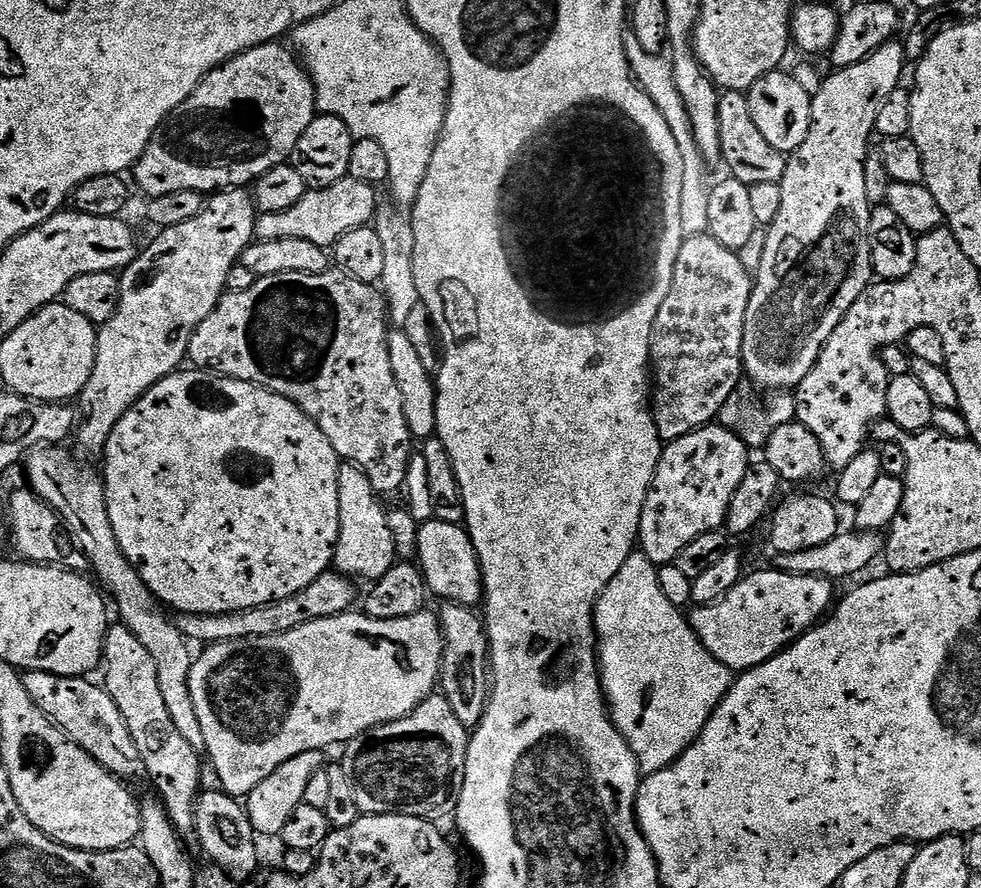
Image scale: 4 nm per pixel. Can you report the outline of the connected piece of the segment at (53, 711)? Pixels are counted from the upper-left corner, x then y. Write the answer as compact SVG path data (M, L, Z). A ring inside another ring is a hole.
M25 671L23 677L34 706L38 706L38 710L42 710L42 714L50 717L70 739L78 742L78 746L82 746L82 750L86 750L86 754L96 759L107 772L128 782L132 782L135 776L145 775L142 754L138 754L138 746L134 746L134 738L130 738L130 726L126 726L126 718L122 718L122 710L114 706L114 698L110 698L110 694L103 686L99 683L91 684L91 679L82 676L59 676L49 672Z

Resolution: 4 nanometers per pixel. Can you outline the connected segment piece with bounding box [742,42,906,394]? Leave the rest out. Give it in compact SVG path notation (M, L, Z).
M903 43L883 44L878 50L874 50L874 54L870 54L870 58L866 58L854 66L829 71L830 74L825 78L824 85L818 90L815 89L812 97L810 134L806 134L806 142L802 142L802 146L798 146L798 150L788 156L786 174L779 182L782 186L782 210L778 212L778 218L775 222L767 225L766 248L763 251L761 265L754 272L750 306L746 306L746 326L742 334L744 376L747 379L752 379L760 388L769 388L767 390L769 393L775 394L785 390L794 390L800 385L802 378L806 378L806 374L810 374L810 370L814 370L814 362L818 362L830 334L834 334L834 330L838 326L838 322L842 322L846 310L850 310L850 306L854 306L854 302L858 302L858 298L868 289L869 284L873 283L872 251L870 250L870 234L868 233L873 205L869 204L866 198L864 164L868 161L870 151L868 143L874 140L878 110L882 110L882 102L886 102L886 98L890 98L890 94L894 94L894 90L901 87L903 80L900 79L904 76L904 64L906 65L906 57Z

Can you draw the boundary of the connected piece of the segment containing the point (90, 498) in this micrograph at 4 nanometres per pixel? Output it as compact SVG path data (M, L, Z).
M68 446L37 448L27 457L27 468L27 487L56 511L67 535L69 532L80 543L89 566L96 571L95 579L107 592L114 608L116 603L116 608L120 611L119 623L126 625L130 634L134 634L134 638L146 646L150 658L154 658L154 667L158 670L158 686L162 689L162 698L166 702L166 710L170 710L174 726L178 726L182 738L186 738L186 742L190 742L196 752L203 753L206 737L202 735L202 725L194 711L194 698L190 698L190 670L194 652L188 649L191 648L190 642L180 633L175 619L171 615L167 616L169 613L165 605L157 600L146 582L142 582L138 570L134 570L126 554L122 554L122 546L118 546L118 538L114 538L114 526L110 526L103 475L97 469L95 472L90 465L83 464Z

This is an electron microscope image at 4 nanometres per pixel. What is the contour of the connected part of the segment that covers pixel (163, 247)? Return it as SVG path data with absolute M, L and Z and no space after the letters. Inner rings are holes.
M247 187L230 188L207 197L204 209L178 226L157 231L152 245L141 251L130 267L119 273L120 301L110 322L99 325L96 334L94 370L78 397L79 424L74 433L88 452L103 453L114 426L162 378L181 367L188 360L190 338L194 330L210 318L228 286L230 270L240 255L256 240L258 209Z

